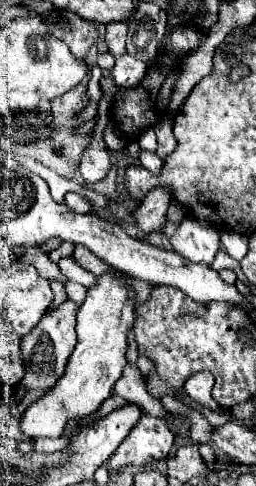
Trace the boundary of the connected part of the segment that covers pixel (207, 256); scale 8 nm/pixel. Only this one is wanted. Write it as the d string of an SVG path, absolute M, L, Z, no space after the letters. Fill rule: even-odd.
M186 216L172 234L170 242L186 260L210 266L220 250L220 230L210 220Z

